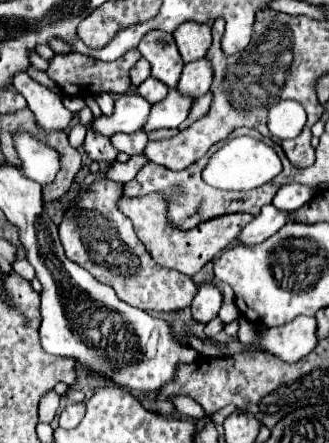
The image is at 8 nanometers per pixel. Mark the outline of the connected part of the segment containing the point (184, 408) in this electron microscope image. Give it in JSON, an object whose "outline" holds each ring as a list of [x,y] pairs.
{"outline":[[[174,396],[169,400],[174,404],[177,413],[182,416],[190,417],[194,420],[200,420],[207,416],[203,408],[188,396]]]}

